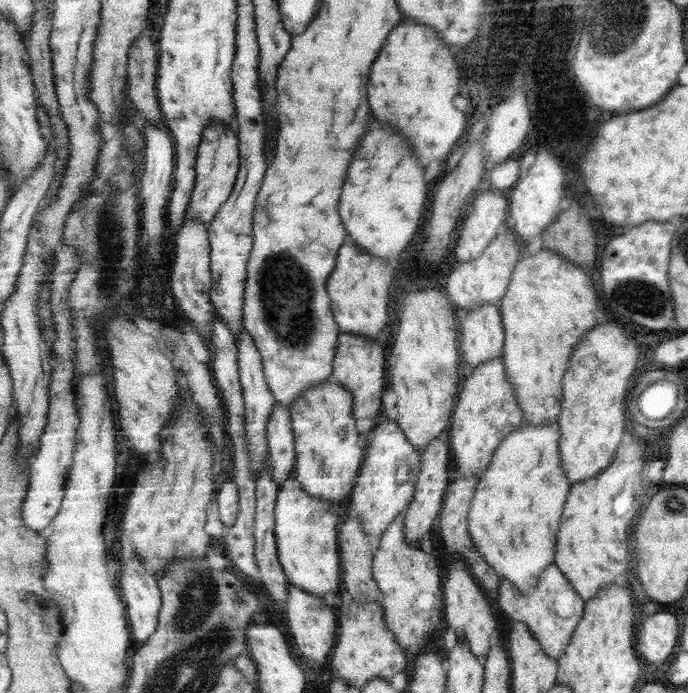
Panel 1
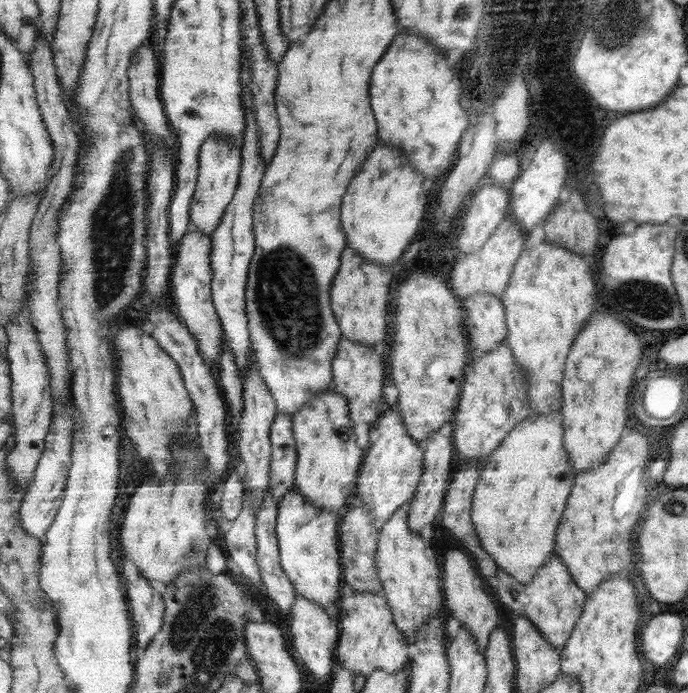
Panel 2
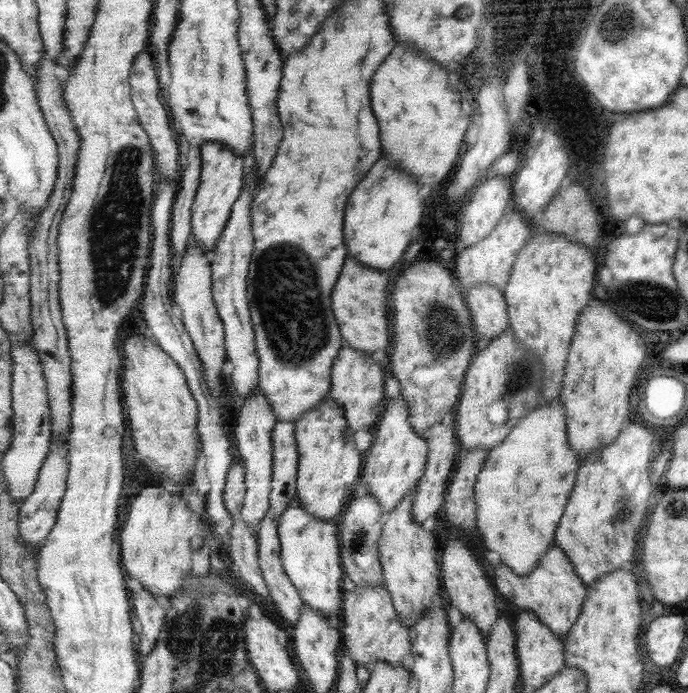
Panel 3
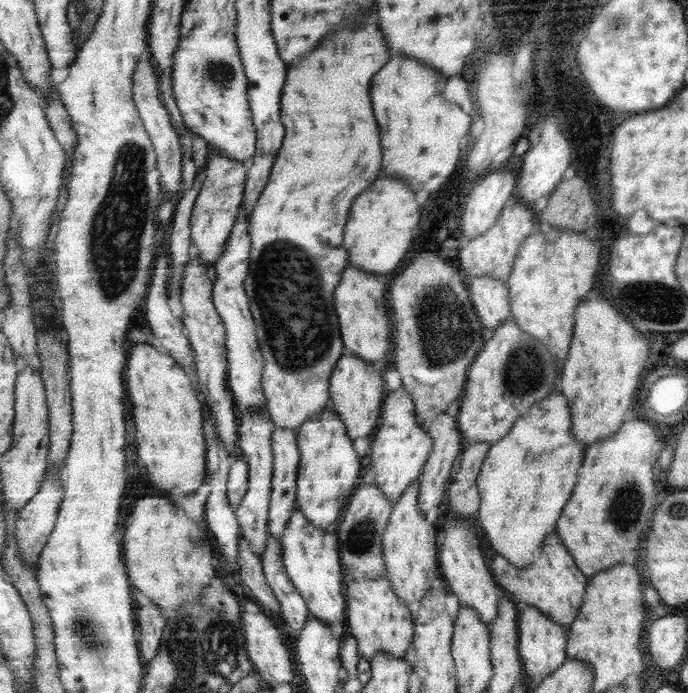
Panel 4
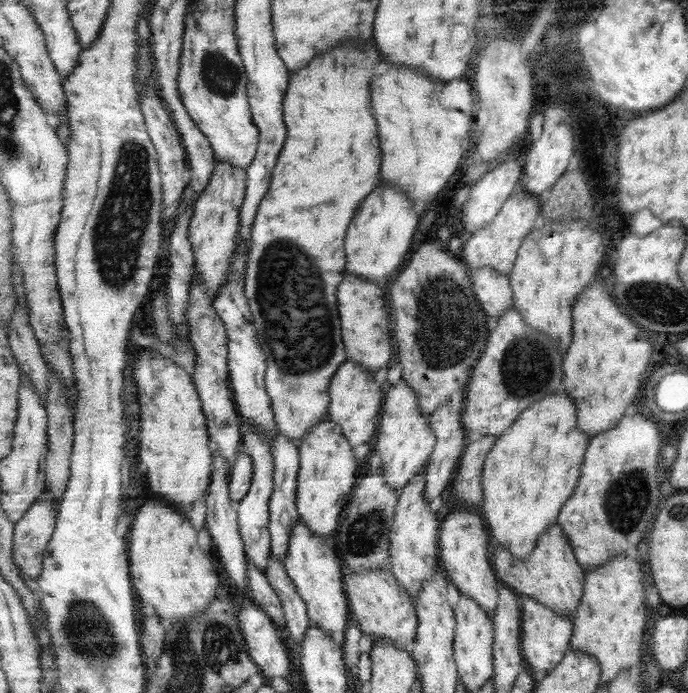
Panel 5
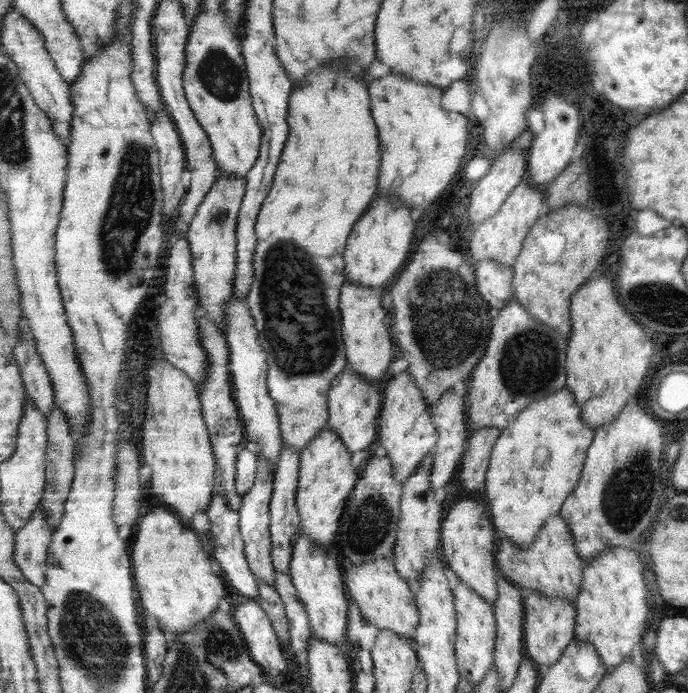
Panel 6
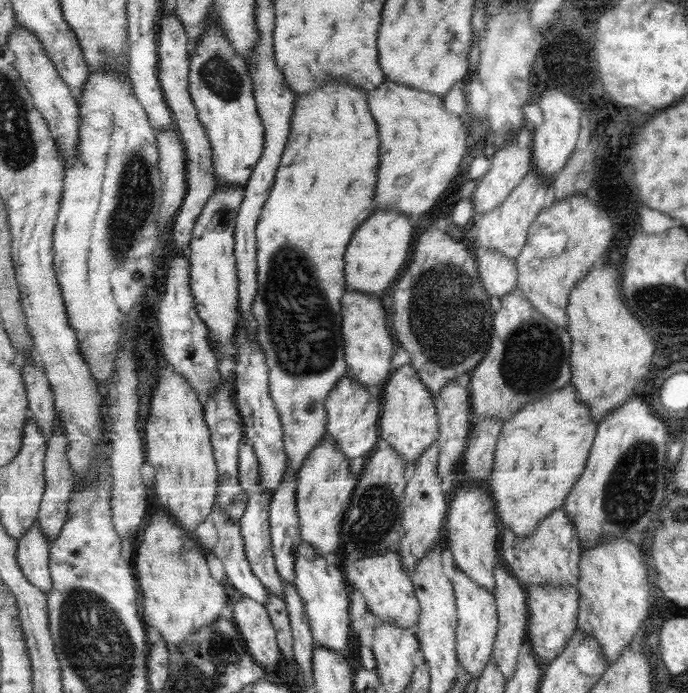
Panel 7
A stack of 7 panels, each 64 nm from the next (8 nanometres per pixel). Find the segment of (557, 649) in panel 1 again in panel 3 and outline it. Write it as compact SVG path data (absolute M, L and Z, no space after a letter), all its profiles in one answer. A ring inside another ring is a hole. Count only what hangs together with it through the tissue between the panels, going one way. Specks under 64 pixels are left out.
M551 545L551 549L540 560L538 567L527 576L515 574L510 566L496 559L490 573L496 590L507 599L509 604L517 606L521 611L532 610L555 635L567 639L567 635L582 614L589 588L581 580L573 563L559 545Z

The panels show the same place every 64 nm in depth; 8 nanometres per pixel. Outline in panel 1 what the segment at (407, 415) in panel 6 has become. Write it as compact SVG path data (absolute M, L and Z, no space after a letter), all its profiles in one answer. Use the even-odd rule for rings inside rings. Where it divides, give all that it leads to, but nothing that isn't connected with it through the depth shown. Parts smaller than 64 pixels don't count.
M382 418L369 436L367 457L364 458L358 484L355 484L348 512L360 516L364 529L377 538L385 535L387 530L402 512L407 512L417 494L419 474L422 472L422 452L410 443L400 424Z

